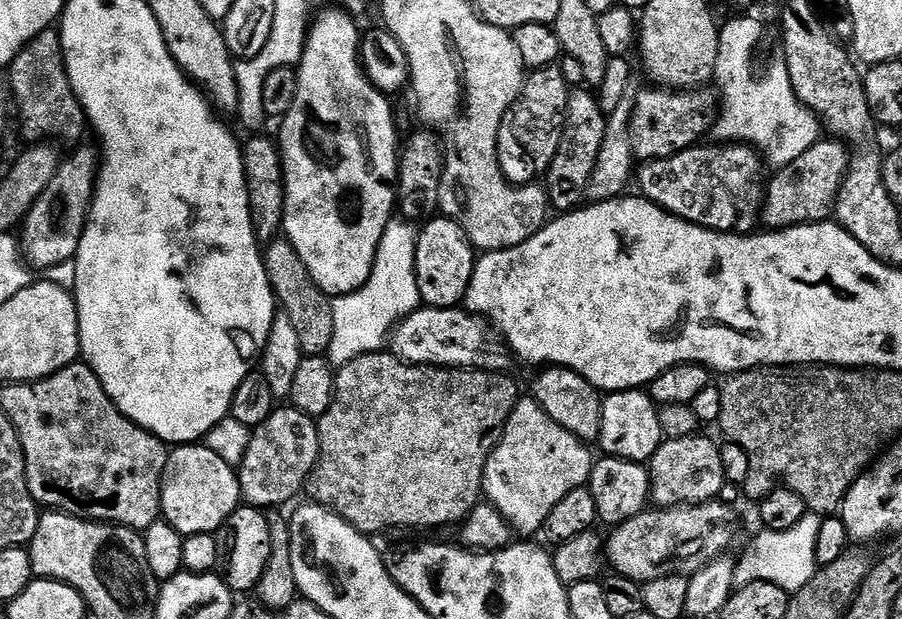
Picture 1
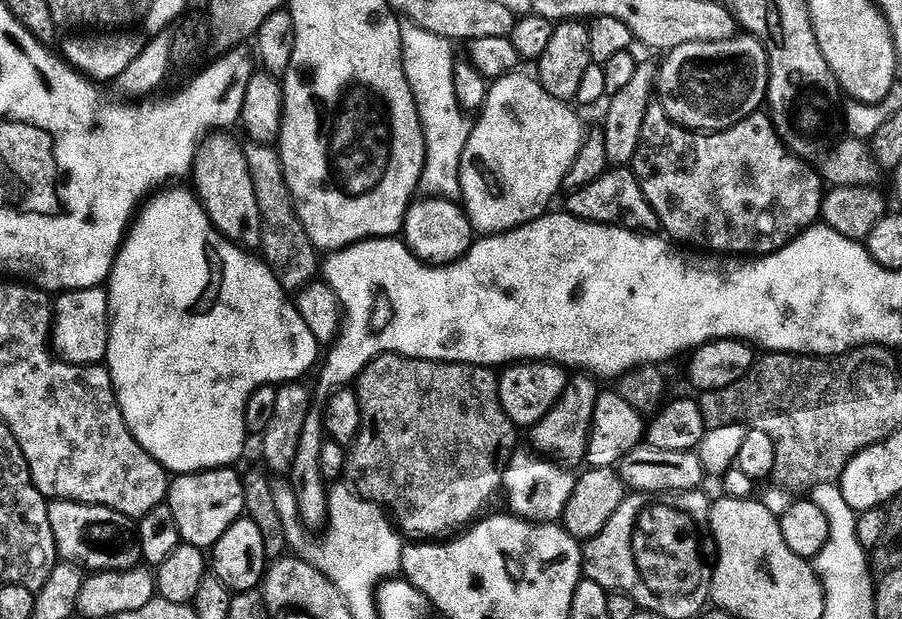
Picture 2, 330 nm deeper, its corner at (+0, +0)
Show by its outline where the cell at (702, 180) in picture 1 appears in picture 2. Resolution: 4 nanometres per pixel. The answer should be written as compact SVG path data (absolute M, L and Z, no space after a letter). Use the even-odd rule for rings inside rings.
M659 106L653 107L648 113L646 123L642 126L640 140L637 141L632 152L630 167L632 173L636 175L636 180L640 184L640 189L646 198L646 202L650 202L650 206L654 210L659 227L661 229L664 227L669 232L667 235L673 241L679 242L681 245L693 244L694 247L700 248L696 250L707 250L712 254L767 254L776 252L780 248L787 246L791 240L796 239L805 228L813 227L822 216L822 205L826 195L826 188L822 183L821 173L817 170L815 172L812 169L813 165L809 161L801 160L799 156L795 156L789 150L787 144L780 140L780 135L772 124L771 115L768 114L757 114L746 118L724 132L707 133L693 132L689 129L681 128L680 125L674 124L669 120L663 108Z

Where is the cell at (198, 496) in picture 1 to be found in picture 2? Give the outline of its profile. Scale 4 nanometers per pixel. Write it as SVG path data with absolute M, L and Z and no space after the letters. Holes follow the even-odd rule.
M235 467L206 468L203 472L185 472L177 475L168 485L167 503L174 510L180 539L195 548L210 550L226 534L236 520L245 515L244 481Z

